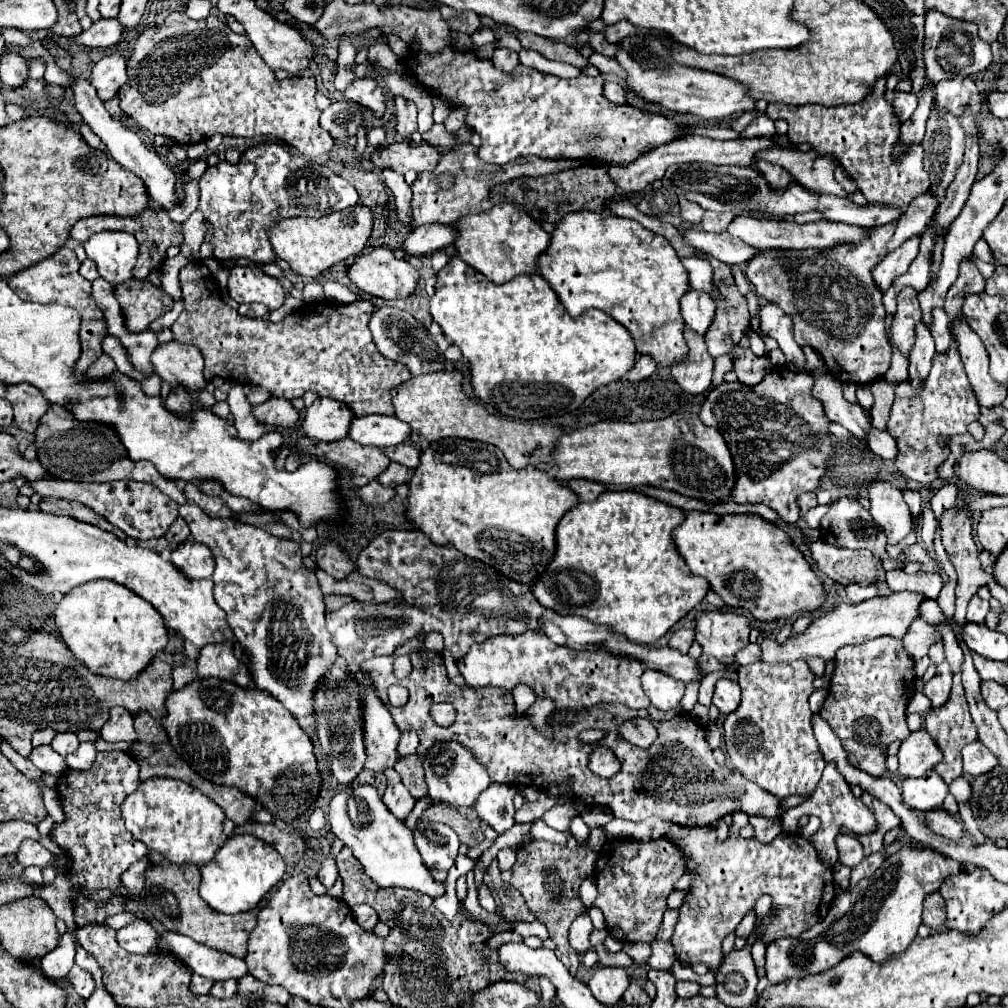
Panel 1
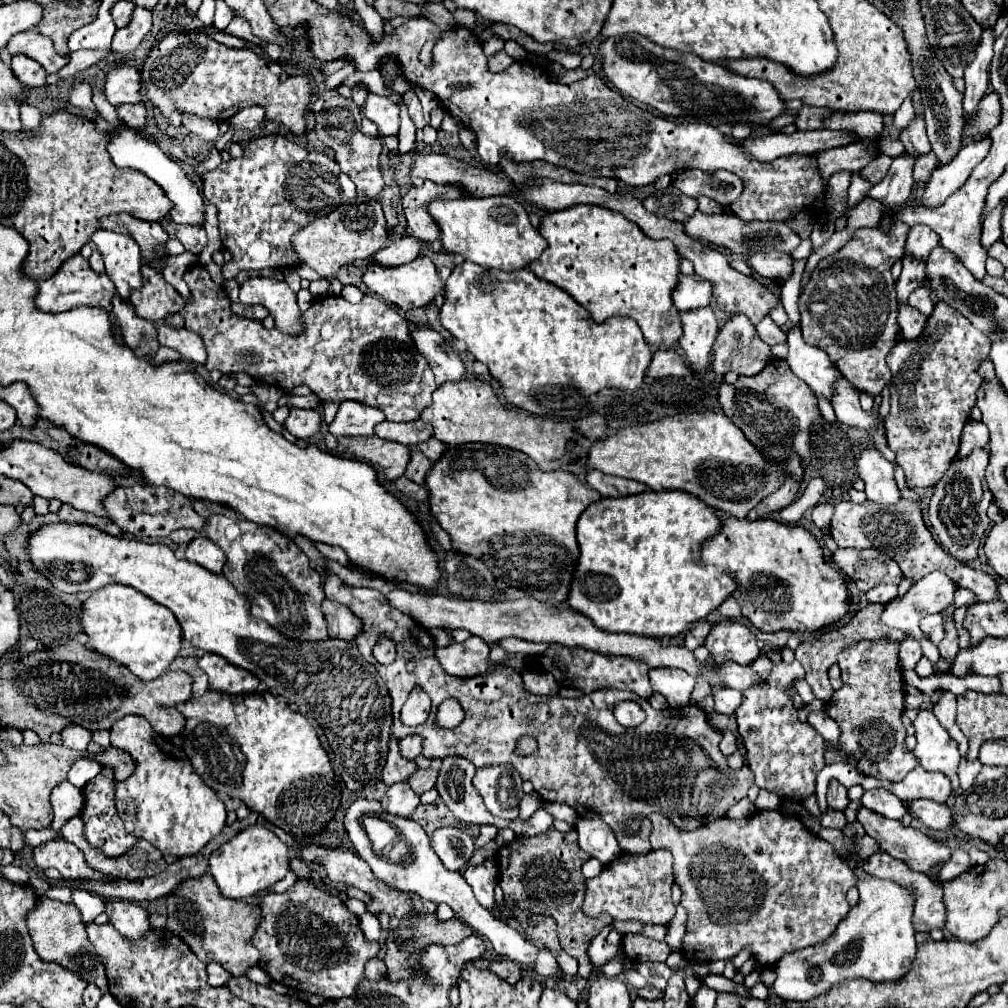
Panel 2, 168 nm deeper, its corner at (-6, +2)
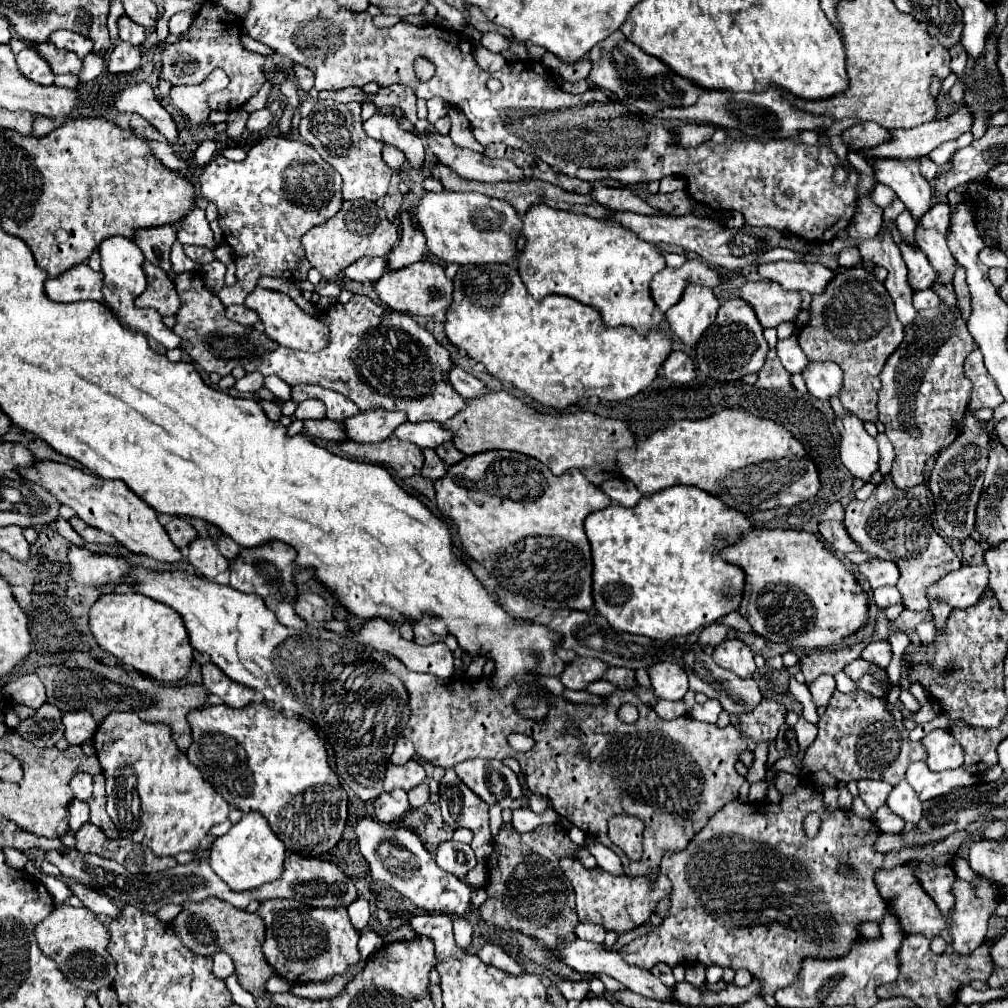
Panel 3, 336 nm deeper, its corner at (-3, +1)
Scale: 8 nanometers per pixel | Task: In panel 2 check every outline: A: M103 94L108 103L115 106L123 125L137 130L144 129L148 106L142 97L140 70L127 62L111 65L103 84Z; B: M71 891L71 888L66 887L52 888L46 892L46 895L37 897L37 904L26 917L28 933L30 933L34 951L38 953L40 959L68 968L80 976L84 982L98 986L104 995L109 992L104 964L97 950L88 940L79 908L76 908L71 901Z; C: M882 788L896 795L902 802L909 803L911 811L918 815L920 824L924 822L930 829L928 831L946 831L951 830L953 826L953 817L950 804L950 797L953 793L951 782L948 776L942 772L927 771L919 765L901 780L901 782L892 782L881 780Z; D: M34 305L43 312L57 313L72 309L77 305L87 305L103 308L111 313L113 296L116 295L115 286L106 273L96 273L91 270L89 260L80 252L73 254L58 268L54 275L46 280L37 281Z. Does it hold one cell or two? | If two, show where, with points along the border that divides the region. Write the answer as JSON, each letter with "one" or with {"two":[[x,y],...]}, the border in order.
{"A":{"two":[[143,103],[126,102],[115,107]]},"B":{"two":[[45,895],[50,898],[57,898],[65,903],[71,903]]},"C":{"two":[[909,803],[913,799],[921,798],[947,803]]},"D":"one"}

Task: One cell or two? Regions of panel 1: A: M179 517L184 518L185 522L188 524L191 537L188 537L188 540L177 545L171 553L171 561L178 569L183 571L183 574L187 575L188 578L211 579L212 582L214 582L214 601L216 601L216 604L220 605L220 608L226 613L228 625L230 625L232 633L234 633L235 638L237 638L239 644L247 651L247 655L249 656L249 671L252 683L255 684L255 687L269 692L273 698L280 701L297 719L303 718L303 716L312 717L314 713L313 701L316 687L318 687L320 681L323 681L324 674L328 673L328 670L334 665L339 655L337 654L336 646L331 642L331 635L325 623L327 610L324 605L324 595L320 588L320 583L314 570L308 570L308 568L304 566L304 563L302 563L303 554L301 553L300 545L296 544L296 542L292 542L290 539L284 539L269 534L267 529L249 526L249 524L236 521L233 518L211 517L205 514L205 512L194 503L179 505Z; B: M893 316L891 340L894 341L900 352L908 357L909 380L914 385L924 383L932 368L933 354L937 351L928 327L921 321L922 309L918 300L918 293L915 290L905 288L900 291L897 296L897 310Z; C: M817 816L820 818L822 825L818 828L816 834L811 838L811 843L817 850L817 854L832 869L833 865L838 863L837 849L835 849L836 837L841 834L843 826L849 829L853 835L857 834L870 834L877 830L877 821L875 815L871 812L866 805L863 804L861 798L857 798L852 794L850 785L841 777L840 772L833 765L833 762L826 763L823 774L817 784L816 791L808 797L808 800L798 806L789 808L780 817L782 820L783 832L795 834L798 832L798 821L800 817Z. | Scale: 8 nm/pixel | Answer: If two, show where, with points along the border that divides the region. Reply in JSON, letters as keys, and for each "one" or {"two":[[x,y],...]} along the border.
{"A":{"two":[[191,536],[193,539],[203,543],[213,556],[215,565],[211,578]]},"B":{"two":[[921,321],[918,321],[913,326],[914,339],[907,355]]},"C":"one"}

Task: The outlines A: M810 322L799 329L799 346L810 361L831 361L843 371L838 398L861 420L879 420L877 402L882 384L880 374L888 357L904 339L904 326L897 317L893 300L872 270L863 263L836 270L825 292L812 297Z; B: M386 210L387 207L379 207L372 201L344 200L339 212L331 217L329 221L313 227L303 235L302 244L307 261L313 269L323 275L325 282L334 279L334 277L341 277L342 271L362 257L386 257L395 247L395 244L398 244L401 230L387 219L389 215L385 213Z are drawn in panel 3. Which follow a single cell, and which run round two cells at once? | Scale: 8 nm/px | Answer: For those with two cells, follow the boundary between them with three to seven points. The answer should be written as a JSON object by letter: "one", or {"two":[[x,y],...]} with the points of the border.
{"A":"one","B":"one"}

